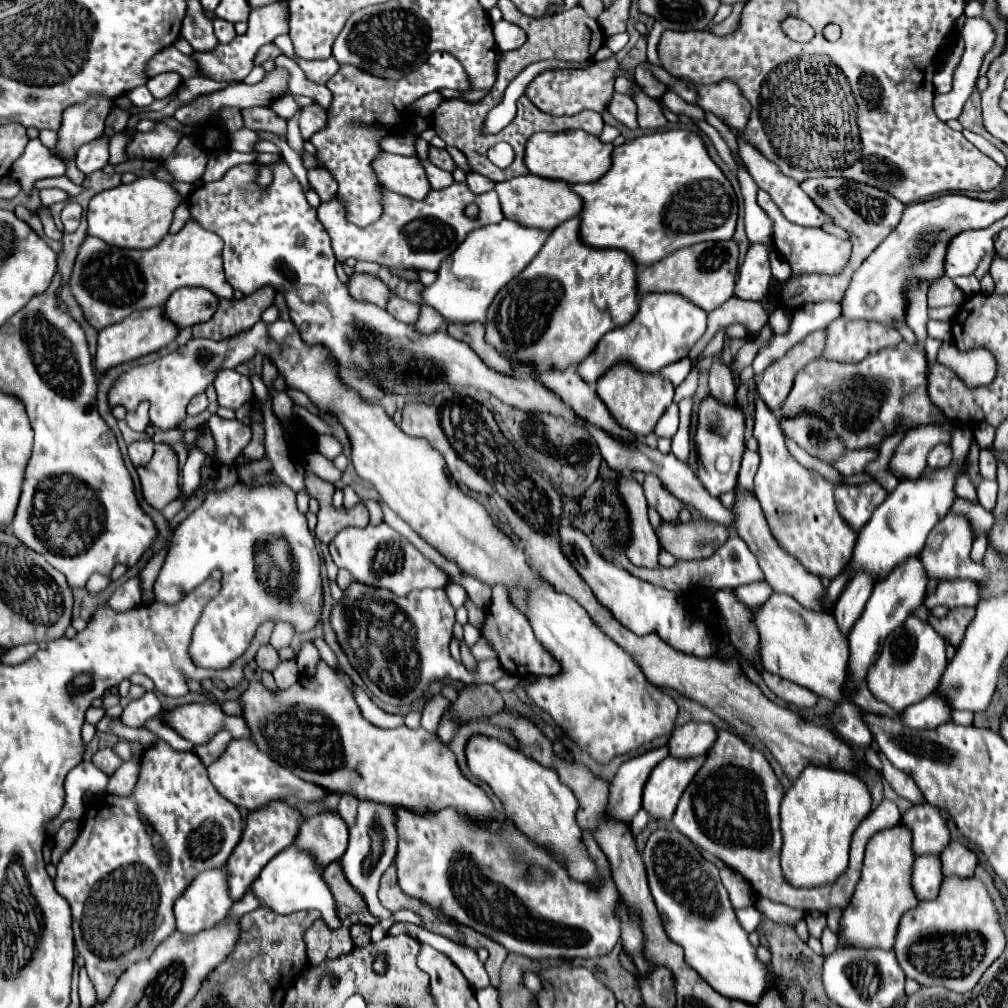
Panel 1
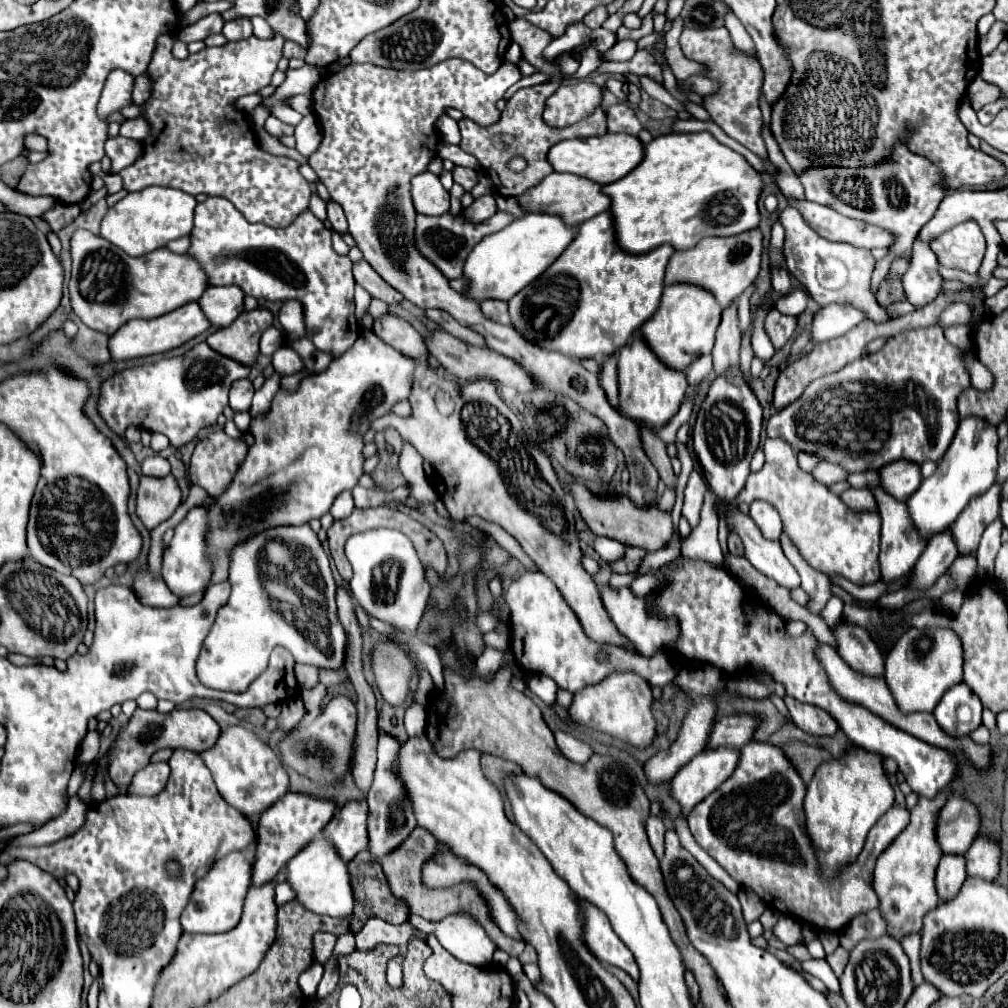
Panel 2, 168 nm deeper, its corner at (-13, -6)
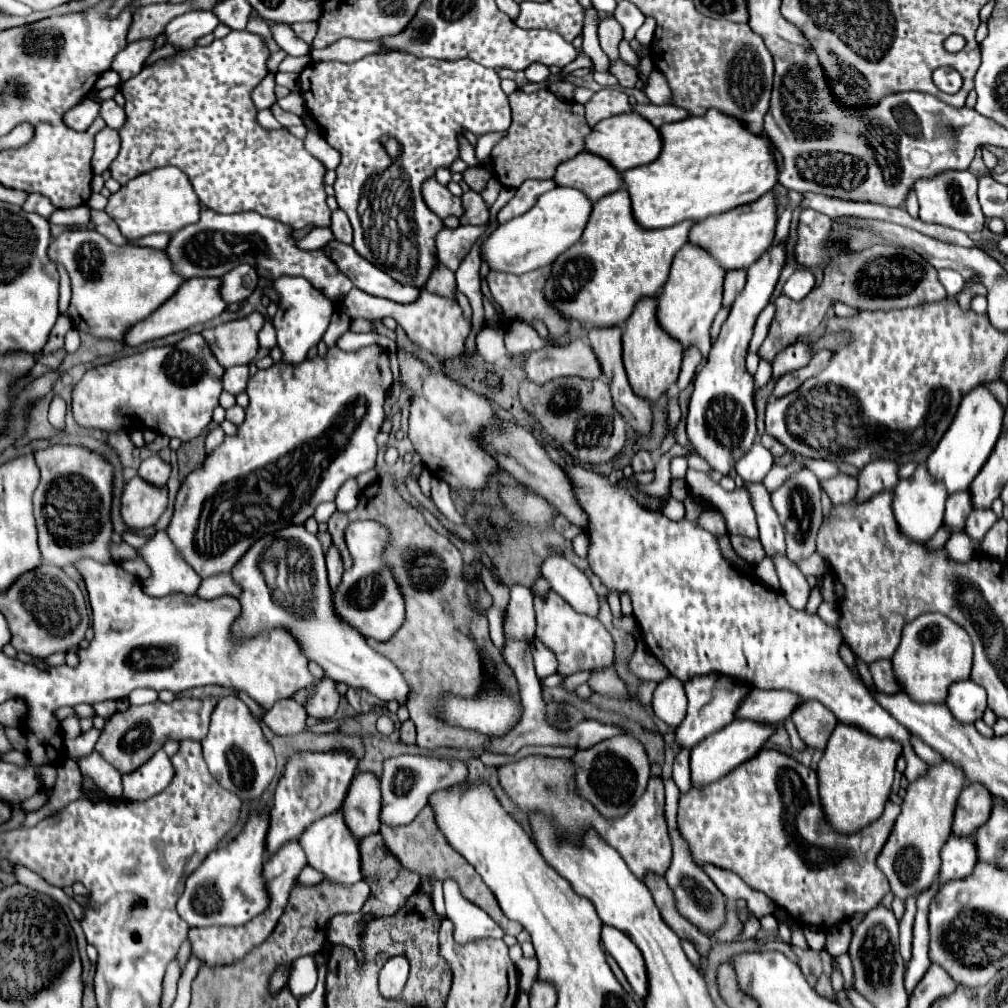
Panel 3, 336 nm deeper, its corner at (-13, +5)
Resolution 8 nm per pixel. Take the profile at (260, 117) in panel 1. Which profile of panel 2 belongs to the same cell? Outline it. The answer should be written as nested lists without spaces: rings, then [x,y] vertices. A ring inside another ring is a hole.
[[[269,116],[267,122],[265,122],[265,130],[273,136],[291,136],[293,134],[293,126],[277,120],[275,116]]]

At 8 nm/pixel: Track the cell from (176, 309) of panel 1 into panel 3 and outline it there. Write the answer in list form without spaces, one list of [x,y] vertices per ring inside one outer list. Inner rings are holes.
[[[237,265],[225,277],[221,277],[221,299],[231,305],[231,303],[241,303],[245,301],[257,285],[257,273],[251,265]]]

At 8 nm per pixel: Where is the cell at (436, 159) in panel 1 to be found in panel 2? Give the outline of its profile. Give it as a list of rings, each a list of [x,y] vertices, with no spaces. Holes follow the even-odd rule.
[[[457,166],[457,168],[453,170],[453,180],[455,180],[457,184],[461,184],[461,186],[469,192],[469,190],[473,190],[475,184],[477,184],[477,172],[471,170],[471,168],[461,168],[461,166]]]

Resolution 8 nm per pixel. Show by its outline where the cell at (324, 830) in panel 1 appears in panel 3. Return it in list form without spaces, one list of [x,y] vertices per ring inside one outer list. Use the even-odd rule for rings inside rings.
[[[361,773],[351,781],[341,811],[345,813],[345,825],[359,841],[367,835],[379,833],[379,809],[381,791],[379,781],[371,773]]]

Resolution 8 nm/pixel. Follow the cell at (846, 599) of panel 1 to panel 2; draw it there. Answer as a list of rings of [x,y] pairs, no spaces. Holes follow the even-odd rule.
[[[869,486],[869,490],[873,492],[877,506],[879,506],[879,514],[883,518],[883,528],[881,528],[881,554],[879,554],[879,562],[881,562],[881,576],[885,582],[897,580],[905,574],[909,574],[917,562],[917,558],[921,556],[921,552],[925,550],[925,544],[929,542],[927,536],[921,536],[917,526],[911,520],[907,502],[901,502],[885,492],[881,492],[879,486]]]

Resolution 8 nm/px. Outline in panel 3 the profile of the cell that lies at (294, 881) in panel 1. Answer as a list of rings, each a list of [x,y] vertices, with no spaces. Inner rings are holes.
[[[341,811],[325,815],[323,819],[315,821],[311,827],[307,827],[305,833],[299,837],[299,845],[305,851],[307,865],[313,867],[315,871],[319,871],[327,881],[337,883],[337,885],[353,885],[353,883],[361,881],[359,841],[345,827]]]

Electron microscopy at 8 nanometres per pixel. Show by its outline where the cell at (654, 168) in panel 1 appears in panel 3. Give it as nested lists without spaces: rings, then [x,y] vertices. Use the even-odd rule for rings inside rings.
[[[709,109],[703,117],[687,117],[677,123],[667,123],[659,127],[661,133],[661,153],[659,157],[641,167],[633,167],[623,171],[623,183],[631,197],[633,217],[643,229],[663,229],[677,225],[685,219],[703,221],[709,215],[721,215],[741,205],[749,205],[763,197],[777,183],[779,169],[771,155],[771,141],[763,135],[749,133],[741,121],[719,113],[717,109]]]

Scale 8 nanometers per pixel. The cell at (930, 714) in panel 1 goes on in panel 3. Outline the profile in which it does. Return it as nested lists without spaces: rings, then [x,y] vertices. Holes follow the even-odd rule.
[[[965,679],[949,687],[945,703],[957,721],[973,723],[981,719],[983,711],[987,709],[987,695],[981,685],[975,685],[971,679]]]

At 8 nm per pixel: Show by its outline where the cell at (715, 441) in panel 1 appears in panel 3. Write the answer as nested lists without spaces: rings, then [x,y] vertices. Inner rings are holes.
[[[771,247],[761,259],[747,269],[747,285],[739,293],[729,311],[727,321],[721,327],[713,349],[709,351],[707,365],[695,377],[695,391],[689,403],[687,415],[687,437],[697,455],[701,455],[713,471],[729,475],[735,463],[751,449],[757,435],[757,413],[755,413],[755,383],[753,375],[745,369],[747,347],[753,335],[757,315],[769,303],[769,297],[779,279],[785,253],[781,247]]]

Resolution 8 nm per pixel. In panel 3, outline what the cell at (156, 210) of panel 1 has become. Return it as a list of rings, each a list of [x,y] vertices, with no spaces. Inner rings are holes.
[[[159,167],[159,169],[153,169],[153,171],[137,177],[137,179],[131,179],[125,187],[121,187],[117,193],[113,193],[109,197],[105,213],[117,223],[117,227],[121,229],[121,233],[127,241],[137,241],[137,239],[147,237],[151,233],[171,233],[173,235],[179,229],[183,229],[185,225],[191,225],[191,223],[199,221],[199,197],[193,193],[191,183],[181,169]]]

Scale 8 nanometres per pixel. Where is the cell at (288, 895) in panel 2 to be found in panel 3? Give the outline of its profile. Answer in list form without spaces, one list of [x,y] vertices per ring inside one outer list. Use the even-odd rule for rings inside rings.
[[[307,867],[307,869],[301,871],[301,875],[299,875],[299,879],[297,879],[297,885],[317,885],[317,883],[321,883],[321,881],[323,881],[323,875],[317,873],[315,869]]]

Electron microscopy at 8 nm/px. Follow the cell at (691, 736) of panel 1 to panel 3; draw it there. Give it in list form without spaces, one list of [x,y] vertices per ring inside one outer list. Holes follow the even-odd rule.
[[[751,689],[751,693],[737,707],[735,719],[749,719],[749,721],[775,725],[779,721],[785,721],[799,703],[801,703],[801,697],[783,689],[781,691]]]

